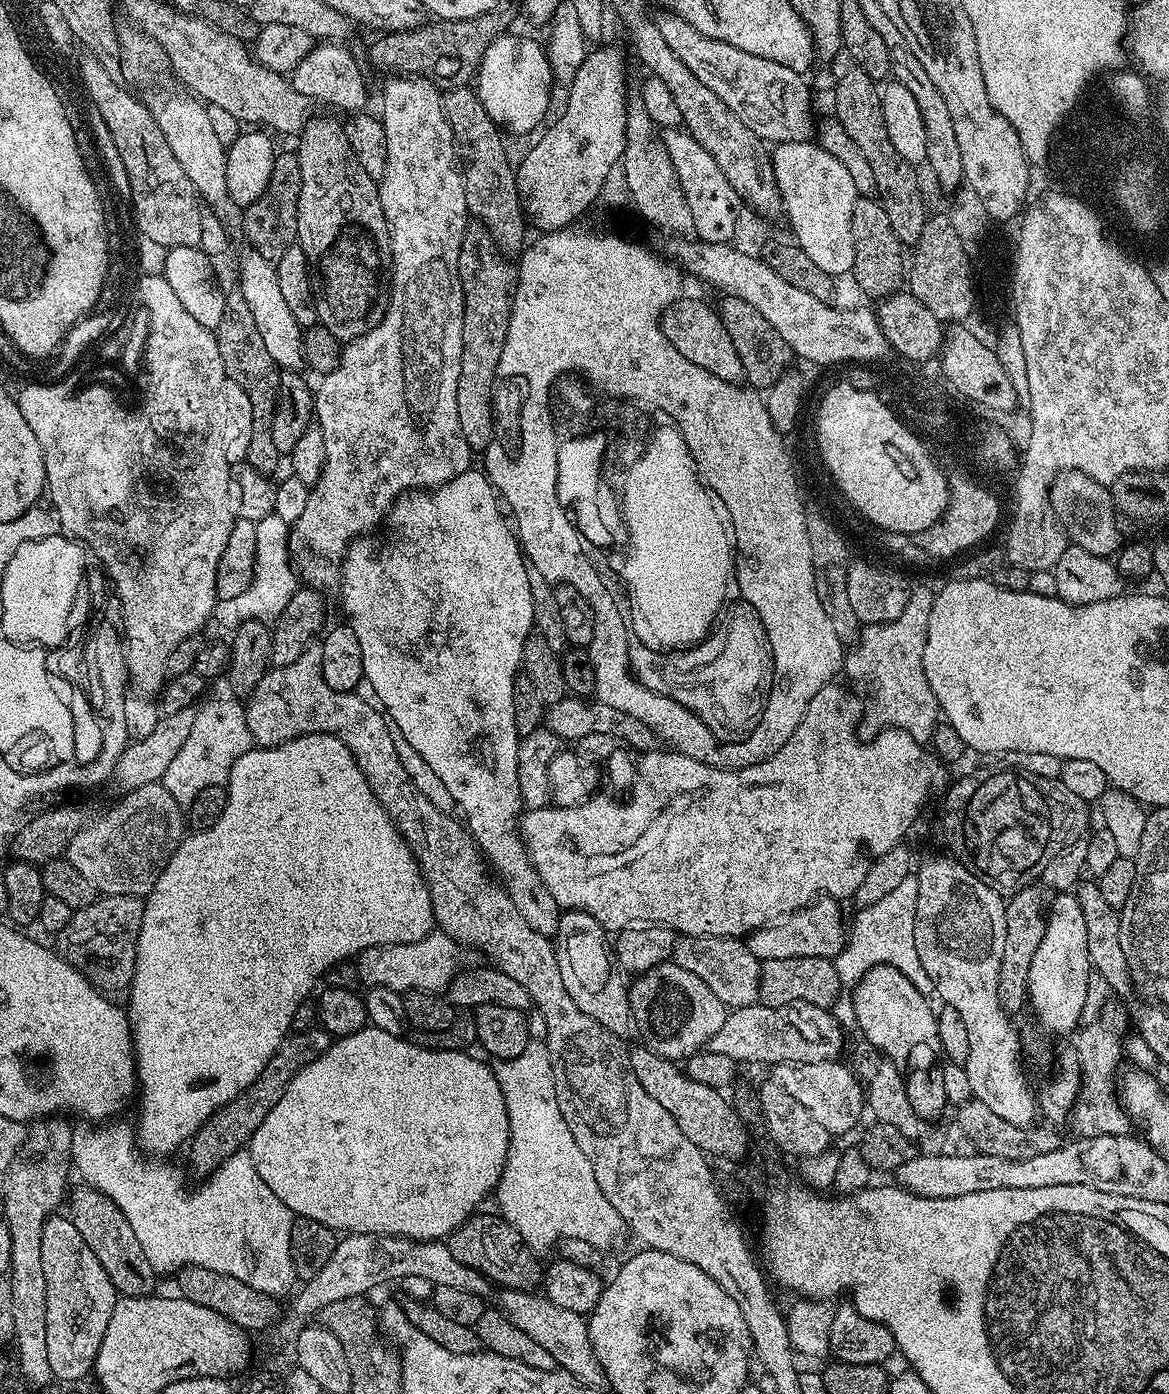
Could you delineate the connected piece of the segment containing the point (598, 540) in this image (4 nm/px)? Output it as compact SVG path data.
M602 436L574 440L558 450L553 464L550 487L552 497L555 499L555 506L560 508L564 521L577 535L578 544L604 544L604 542L608 542L608 534L604 532L604 526L598 522L596 506L594 506L596 466L598 466L602 446L604 446Z

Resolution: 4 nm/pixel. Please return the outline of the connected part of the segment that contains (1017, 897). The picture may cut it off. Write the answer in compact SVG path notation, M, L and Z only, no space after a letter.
M1037 882L1020 888L1005 903L1006 937L1005 949L1002 950L1002 961L999 966L998 1000L1010 1016L1014 1016L1023 1007L1025 1009L1027 1005L1030 965L1039 943L1045 936L1047 894L1046 886Z

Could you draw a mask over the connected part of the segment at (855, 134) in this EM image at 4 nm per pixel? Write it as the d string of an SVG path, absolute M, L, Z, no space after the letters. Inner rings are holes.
M852 66L842 75L834 88L833 117L846 130L850 139L856 144L867 159L873 171L876 183L876 198L886 214L889 215L890 226L898 230L904 240L914 240L920 230L922 213L928 209L927 202L922 200L917 169L891 145L886 131L885 118L882 117L881 96L877 81L874 81L861 68Z

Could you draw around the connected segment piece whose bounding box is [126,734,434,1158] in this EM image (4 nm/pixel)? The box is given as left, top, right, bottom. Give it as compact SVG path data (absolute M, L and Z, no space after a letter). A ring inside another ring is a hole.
M306 734L273 748L254 746L234 762L226 787L228 797L222 818L206 830L185 835L170 862L166 862L158 882L154 882L154 890L144 900L134 978L126 992L126 1011L128 1024L132 1027L132 1046L136 1049L138 1100L144 1103L140 1121L134 1124L134 1136L152 1158L171 1157L168 1155L179 1144L187 1145L217 1108L238 1098L238 1094L262 1074L266 1062L274 1058L276 1047L289 1035L295 1010L311 997L312 987L319 982L323 972L330 971L343 960L359 957L374 946L413 944L424 940L434 928L432 899L428 883L420 872L420 863L394 826L390 814L382 810L382 802L374 798L374 790L370 790L351 750L339 738L330 734Z

